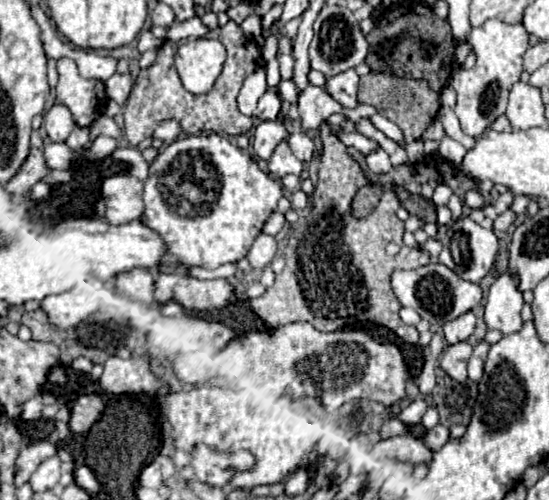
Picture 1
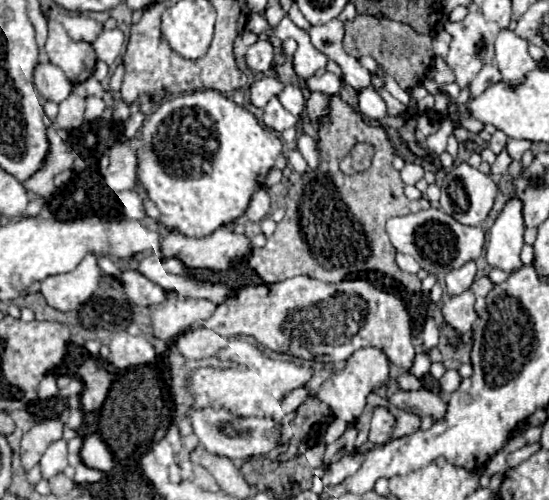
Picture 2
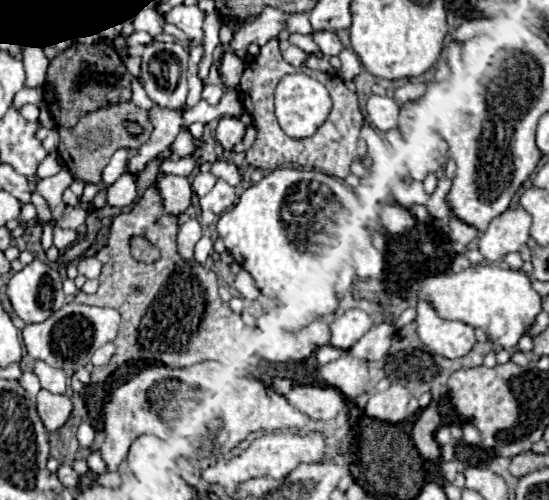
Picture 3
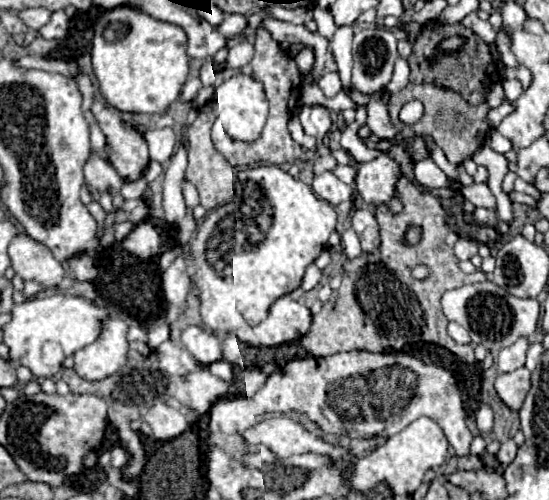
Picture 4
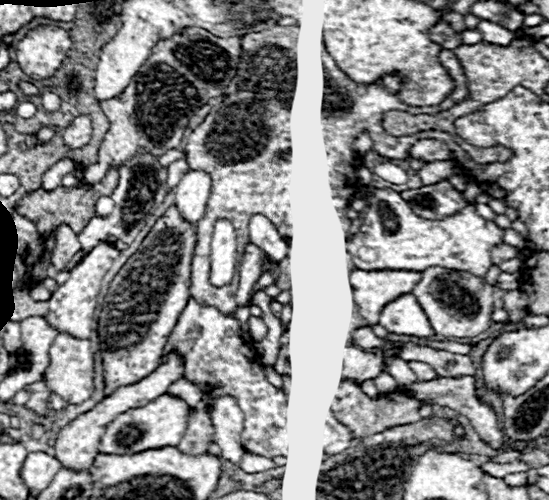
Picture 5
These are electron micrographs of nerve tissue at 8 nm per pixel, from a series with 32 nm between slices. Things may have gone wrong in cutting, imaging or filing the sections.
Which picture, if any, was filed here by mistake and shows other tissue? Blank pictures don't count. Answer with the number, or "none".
5

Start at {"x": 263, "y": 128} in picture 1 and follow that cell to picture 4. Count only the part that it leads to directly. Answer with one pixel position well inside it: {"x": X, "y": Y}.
{"x": 327, "y": 163}

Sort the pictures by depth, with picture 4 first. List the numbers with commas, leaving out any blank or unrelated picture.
4, 3, 2, 1

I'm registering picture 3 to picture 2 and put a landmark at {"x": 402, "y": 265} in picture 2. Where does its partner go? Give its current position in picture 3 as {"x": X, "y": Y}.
{"x": 107, "y": 356}

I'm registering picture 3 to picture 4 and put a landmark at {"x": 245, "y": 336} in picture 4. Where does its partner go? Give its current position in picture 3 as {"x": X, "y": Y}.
{"x": 303, "y": 352}

